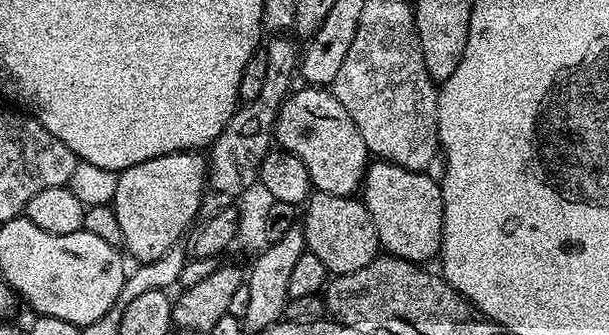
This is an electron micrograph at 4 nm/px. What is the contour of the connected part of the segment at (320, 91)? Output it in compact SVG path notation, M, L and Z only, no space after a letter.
M324 87L303 88L297 88L285 97L276 117L275 144L298 155L298 159L306 163L306 171L310 171L315 192L343 197L353 196L363 186L364 172L370 164L366 143L358 127L354 127L350 111L346 111L346 107L338 103L331 91Z

